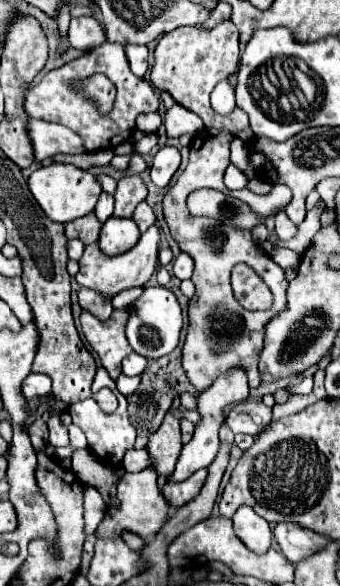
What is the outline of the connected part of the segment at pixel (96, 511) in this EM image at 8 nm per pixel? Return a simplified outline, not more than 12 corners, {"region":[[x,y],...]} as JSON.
{"region":[[93,487],[85,489],[85,533],[93,533],[107,505]]}

